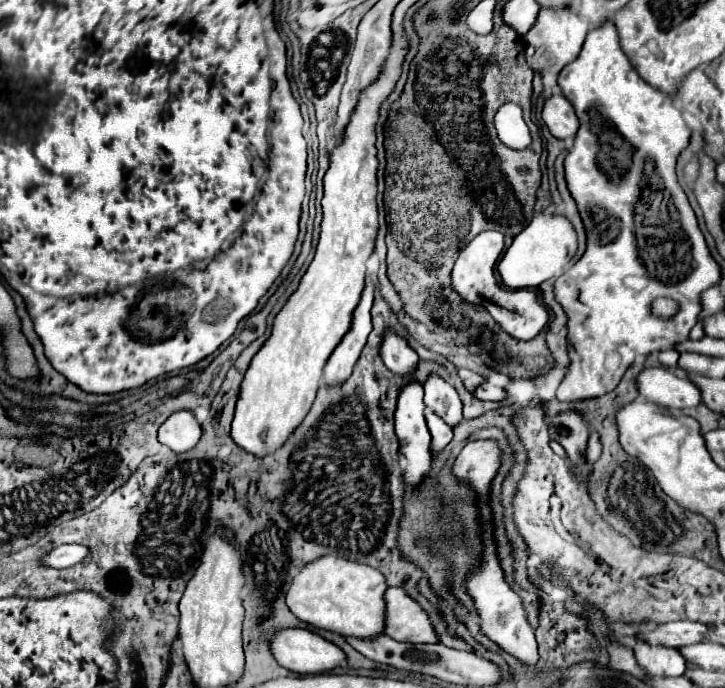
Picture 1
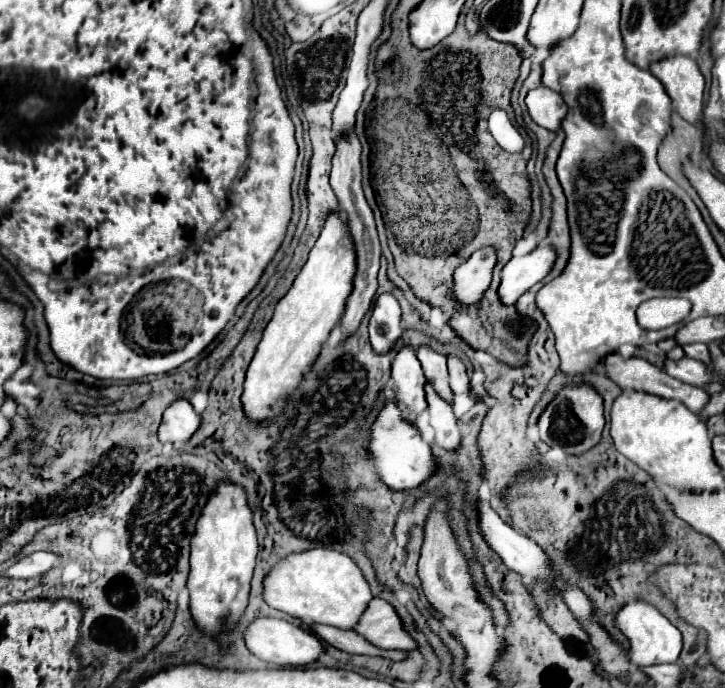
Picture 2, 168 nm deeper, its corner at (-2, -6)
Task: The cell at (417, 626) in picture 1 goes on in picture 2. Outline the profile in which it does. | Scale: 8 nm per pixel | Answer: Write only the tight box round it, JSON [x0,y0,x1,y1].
[357,598,419,650]

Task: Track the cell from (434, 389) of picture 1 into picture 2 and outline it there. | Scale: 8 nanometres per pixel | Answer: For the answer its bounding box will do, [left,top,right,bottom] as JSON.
[417,346,453,404]

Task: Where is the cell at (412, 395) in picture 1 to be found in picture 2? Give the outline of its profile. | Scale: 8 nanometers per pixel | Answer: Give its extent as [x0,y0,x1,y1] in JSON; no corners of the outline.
[391,348,425,416]

